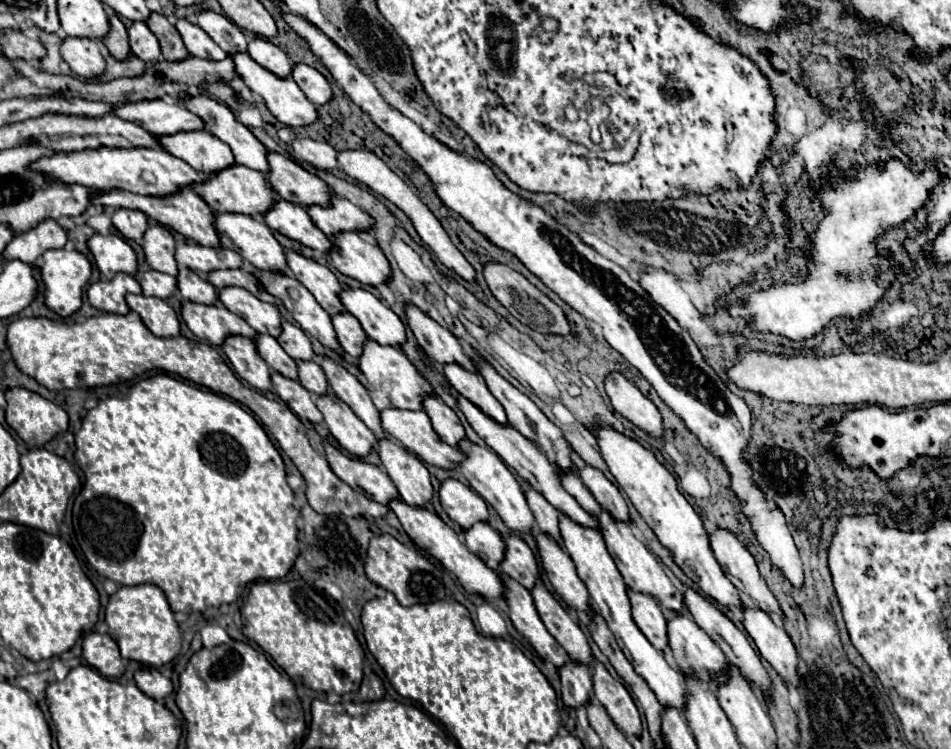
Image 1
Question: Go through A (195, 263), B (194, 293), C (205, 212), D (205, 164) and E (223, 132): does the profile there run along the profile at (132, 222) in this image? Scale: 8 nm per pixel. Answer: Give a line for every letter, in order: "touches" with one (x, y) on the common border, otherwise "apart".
A: apart
B: apart
C: touches (133, 209)
D: apart
E: apart

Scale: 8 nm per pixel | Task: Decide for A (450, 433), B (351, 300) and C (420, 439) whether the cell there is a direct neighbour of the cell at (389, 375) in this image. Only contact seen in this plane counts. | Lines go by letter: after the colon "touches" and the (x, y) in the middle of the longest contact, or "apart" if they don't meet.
A: touches (425, 399)
B: touches (383, 344)
C: touches (407, 409)

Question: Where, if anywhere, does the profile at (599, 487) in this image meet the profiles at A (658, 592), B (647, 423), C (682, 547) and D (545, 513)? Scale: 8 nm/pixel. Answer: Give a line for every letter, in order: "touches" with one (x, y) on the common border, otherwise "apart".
A: touches (597, 502)
B: apart
C: touches (619, 487)
D: apart

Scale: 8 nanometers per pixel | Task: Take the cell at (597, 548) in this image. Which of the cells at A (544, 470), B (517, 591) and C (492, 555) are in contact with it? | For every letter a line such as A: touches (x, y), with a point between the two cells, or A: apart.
A: touches (579, 524)
B: apart
C: apart

